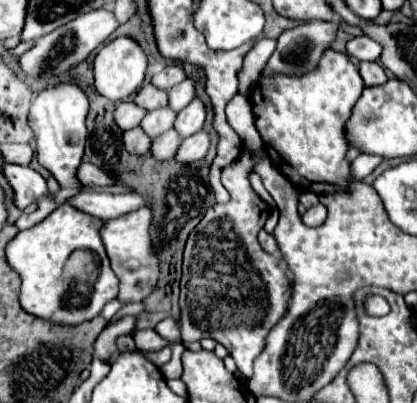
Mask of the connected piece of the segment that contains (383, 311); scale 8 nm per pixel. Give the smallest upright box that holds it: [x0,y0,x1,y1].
[364,295,390,317]

